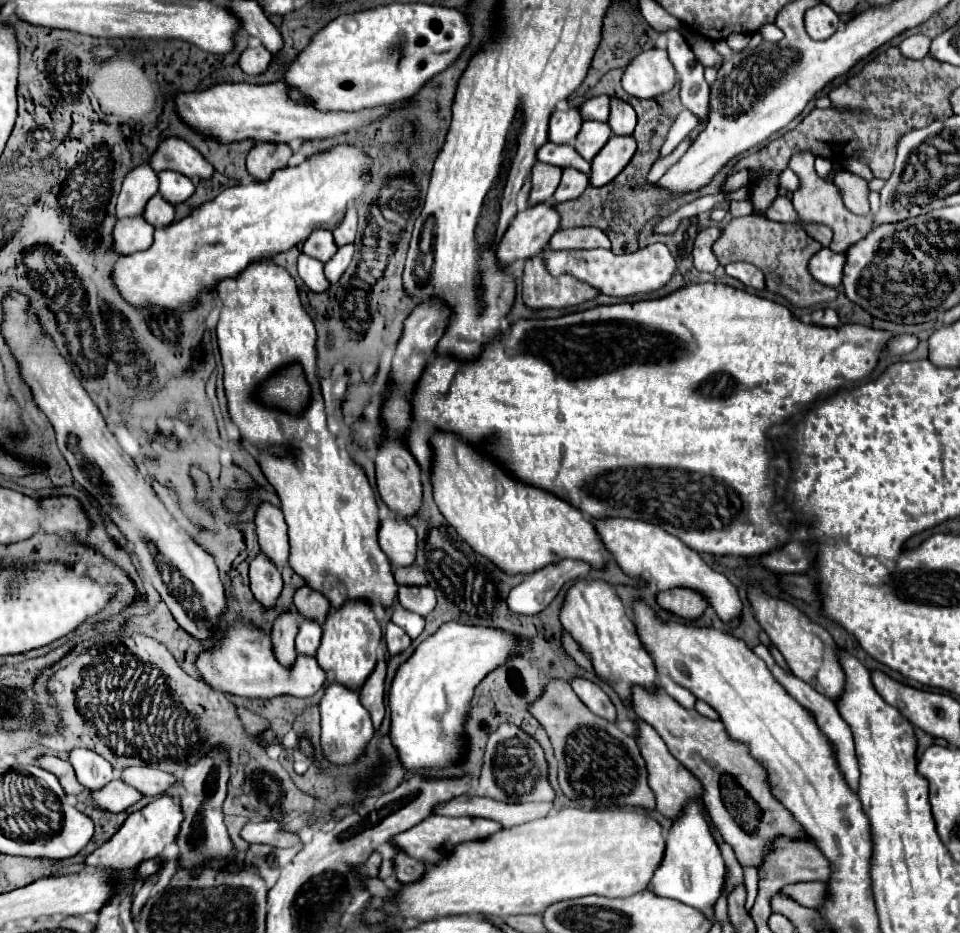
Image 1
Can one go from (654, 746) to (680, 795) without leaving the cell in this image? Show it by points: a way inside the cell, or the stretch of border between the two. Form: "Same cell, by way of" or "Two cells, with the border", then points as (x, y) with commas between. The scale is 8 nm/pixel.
Same cell, by way of (672, 767), (677, 792)

